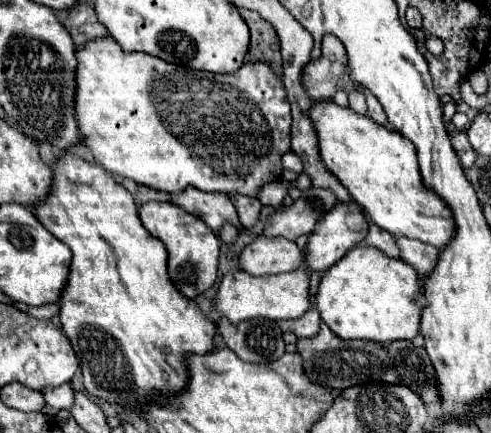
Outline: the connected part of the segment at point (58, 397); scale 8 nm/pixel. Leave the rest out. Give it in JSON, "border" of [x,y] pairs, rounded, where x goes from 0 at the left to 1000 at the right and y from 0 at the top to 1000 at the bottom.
{"border":[[[130,885],[130,889],[118,889],[118,894],[94,894],[86,898],[86,908],[94,912],[94,935],[106,940],[110,949],[122,949],[122,945],[138,945],[151,935],[151,912],[147,912],[147,885]]]}

